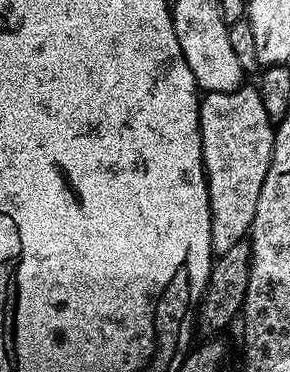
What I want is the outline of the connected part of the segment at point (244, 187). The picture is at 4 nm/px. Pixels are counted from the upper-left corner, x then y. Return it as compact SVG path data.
M241 86L233 92L209 92L200 102L200 137L204 173L208 179L210 218L212 219L212 251L216 256L226 254L230 246L245 239L252 231L254 210L258 207L258 194L262 194L262 182L266 182L266 170L270 170L270 158L274 146L274 125L266 114L266 106L260 101L259 87Z

